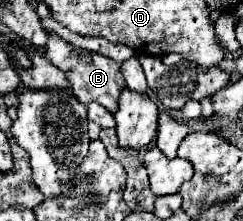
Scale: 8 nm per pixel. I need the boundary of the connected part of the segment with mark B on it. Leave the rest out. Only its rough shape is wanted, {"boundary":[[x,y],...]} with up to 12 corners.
{"boundary":[[51,33],[45,57],[73,93],[117,111],[119,63]]}

